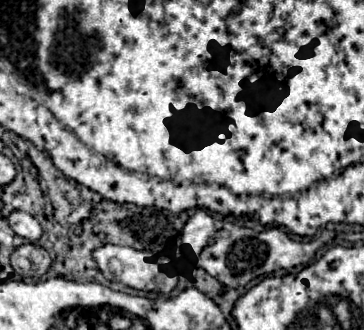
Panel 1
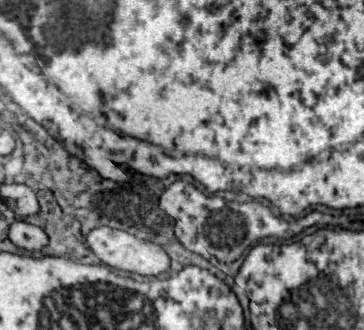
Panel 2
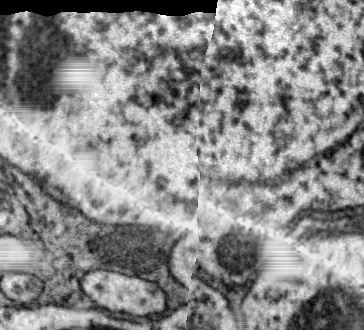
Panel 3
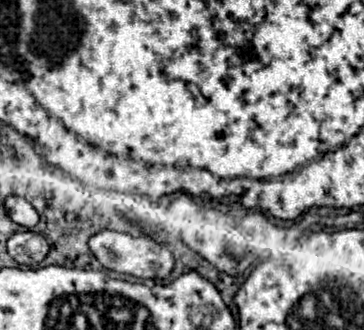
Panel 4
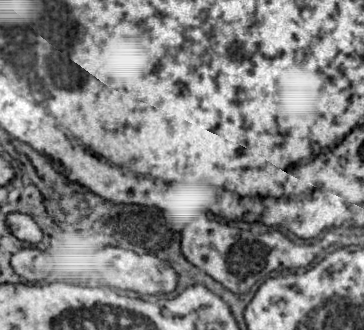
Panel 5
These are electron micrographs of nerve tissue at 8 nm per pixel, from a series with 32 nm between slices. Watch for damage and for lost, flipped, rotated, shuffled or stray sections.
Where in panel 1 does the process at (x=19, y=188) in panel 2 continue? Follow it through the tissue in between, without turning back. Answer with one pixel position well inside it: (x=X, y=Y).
(x=27, y=227)

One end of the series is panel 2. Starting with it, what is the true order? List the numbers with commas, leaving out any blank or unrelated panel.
2, 3, 5, 4, 1

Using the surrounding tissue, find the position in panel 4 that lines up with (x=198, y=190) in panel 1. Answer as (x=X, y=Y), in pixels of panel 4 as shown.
(x=180, y=173)

